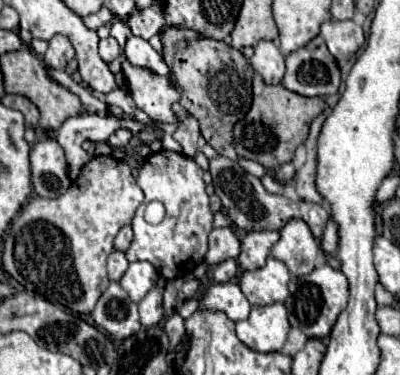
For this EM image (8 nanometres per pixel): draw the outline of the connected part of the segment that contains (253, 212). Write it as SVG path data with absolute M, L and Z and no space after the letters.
M221 155L217 159L211 159L209 161L209 171L213 175L213 185L215 185L215 193L219 195L221 203L223 203L223 209L227 211L229 219L243 231L263 231L263 229L269 229L269 231L279 231L281 227L285 227L285 223L289 219L303 219L313 237L321 243L321 237L323 237L323 231L325 231L325 225L329 221L329 211L323 207L323 205L317 205L317 203L307 203L307 201L291 201L283 195L273 195L273 193L267 193L265 187L261 185L261 181L249 173L245 173L237 161L231 161L229 157Z

